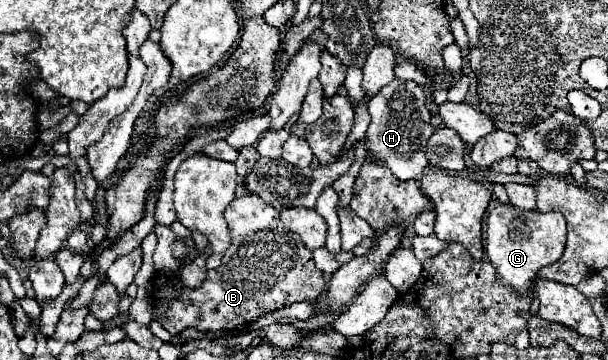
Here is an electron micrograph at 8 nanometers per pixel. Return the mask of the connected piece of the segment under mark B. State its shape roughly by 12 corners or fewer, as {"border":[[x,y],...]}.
{"border":[[258,195],[224,211],[232,245],[186,289],[152,277],[170,335],[242,329],[326,289],[312,251]]}

